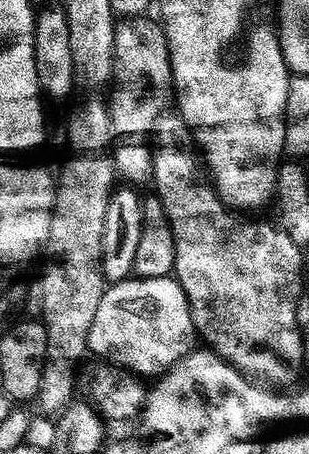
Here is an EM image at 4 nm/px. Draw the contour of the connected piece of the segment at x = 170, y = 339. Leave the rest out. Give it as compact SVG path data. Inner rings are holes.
M171 277L164 282L148 282L146 284L127 284L122 288L112 289L110 293L106 295L101 304L101 313L103 313L103 338L101 340L95 340L93 344L87 344L88 355L92 359L96 358L99 364L104 367L110 368L112 371L124 370L127 376L135 376L131 374L155 374L160 372L166 372L171 367L178 365L183 358L186 358L188 354L192 353L196 349L197 343L197 329L195 326L195 312L192 309L191 301L187 298L187 293L183 290L183 286L174 277ZM147 296L157 296L157 302L163 304L167 302L169 306L165 310L159 310L157 316L161 314L171 314L171 326L169 324L145 324L145 320L141 318L131 318L131 312L129 308L123 308L121 312L121 306L123 306L123 298L125 298L125 306L129 306L129 302L133 300L143 300Z

